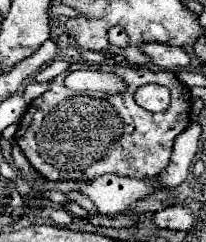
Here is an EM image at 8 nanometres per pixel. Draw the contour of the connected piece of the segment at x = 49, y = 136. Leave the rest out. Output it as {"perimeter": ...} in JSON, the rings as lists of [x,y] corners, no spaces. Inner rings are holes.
{"perimeter":[[[70,64],[66,72],[50,82],[50,88],[28,104],[16,132],[16,142],[22,148],[28,162],[52,182],[90,182],[102,174],[120,174],[130,178],[158,178],[172,156],[174,138],[188,128],[190,120],[190,90],[170,70],[146,70],[122,64]],[[74,70],[98,70],[112,72],[122,78],[126,92],[104,94],[104,92],[74,92],[64,84],[68,72]],[[146,82],[162,84],[170,90],[170,106],[164,112],[152,114],[140,108],[132,94],[136,86]]]}

